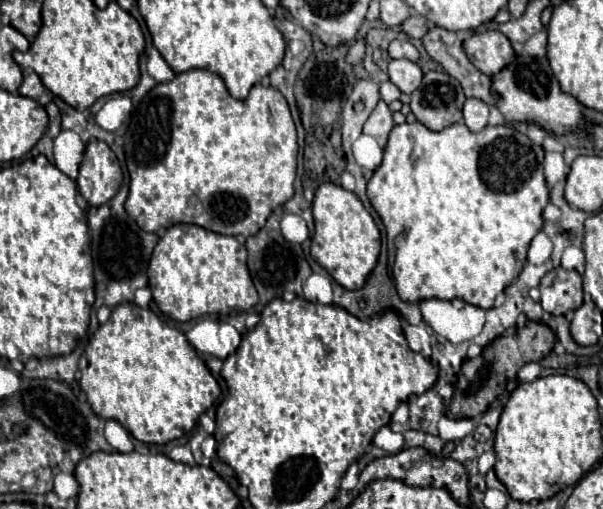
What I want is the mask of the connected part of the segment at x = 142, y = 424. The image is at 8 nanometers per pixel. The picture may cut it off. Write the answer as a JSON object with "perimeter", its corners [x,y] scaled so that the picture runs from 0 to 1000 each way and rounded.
{"perimeter":[[[201,595],[184,611],[177,635],[164,639],[154,666],[141,686],[144,725],[134,729],[131,756],[144,776],[151,804],[171,823],[197,827],[224,862],[237,870],[280,870],[303,859],[323,835],[333,811],[340,811],[367,776],[367,760],[347,733],[337,705],[327,697],[310,662],[277,639],[250,607],[234,607],[224,595]]]}

